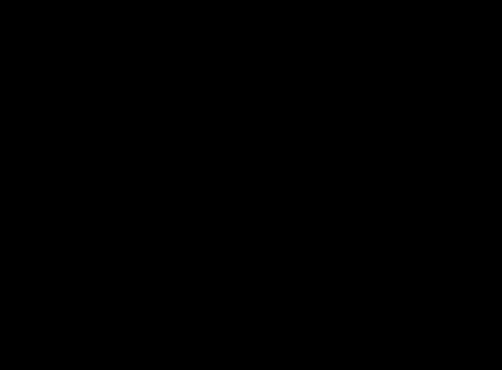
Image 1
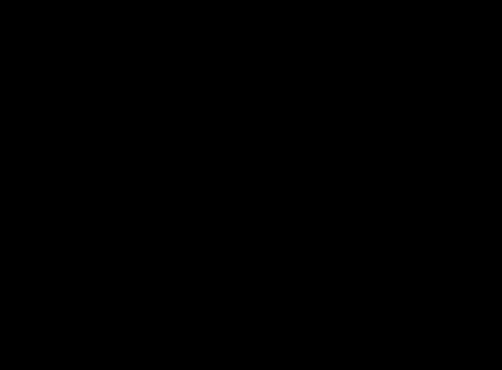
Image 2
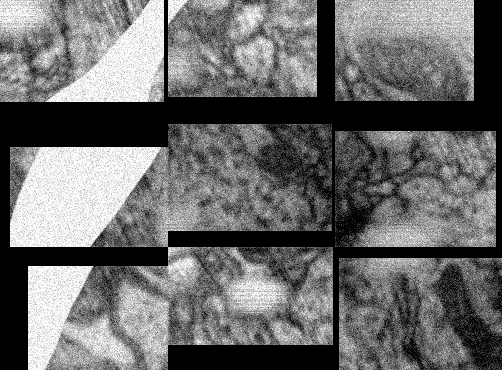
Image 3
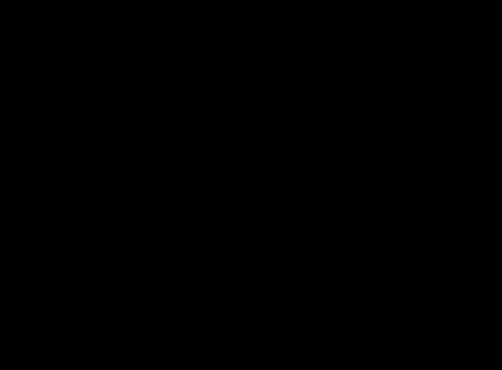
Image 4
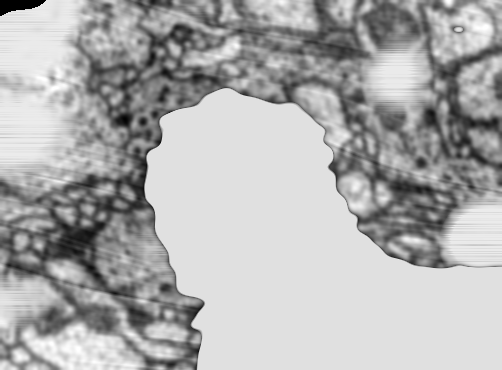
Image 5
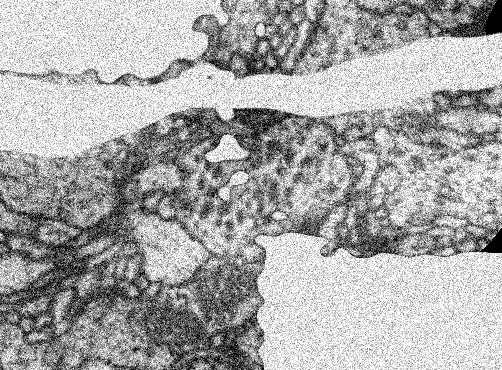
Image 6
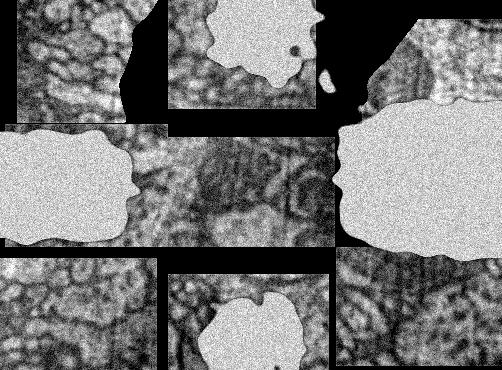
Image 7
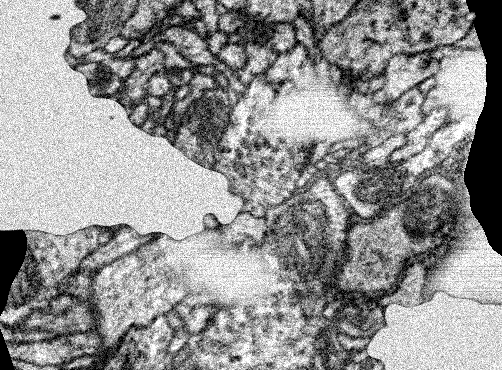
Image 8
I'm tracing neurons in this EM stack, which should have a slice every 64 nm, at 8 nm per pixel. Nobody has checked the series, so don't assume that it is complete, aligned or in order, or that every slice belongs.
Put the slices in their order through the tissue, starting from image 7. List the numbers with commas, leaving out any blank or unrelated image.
7, 8, 3, 6, 5

